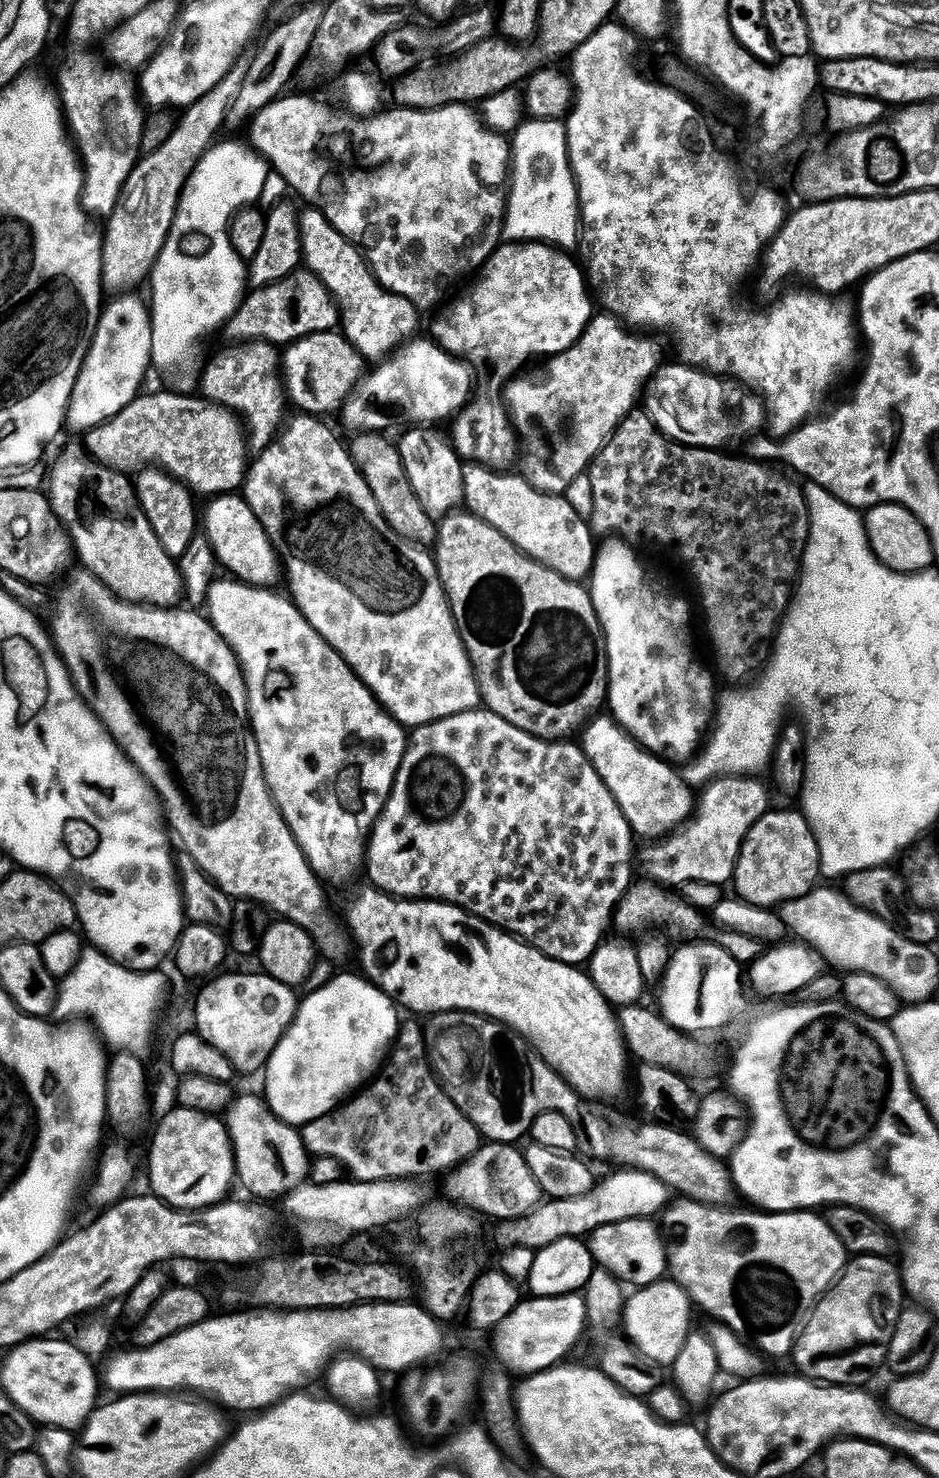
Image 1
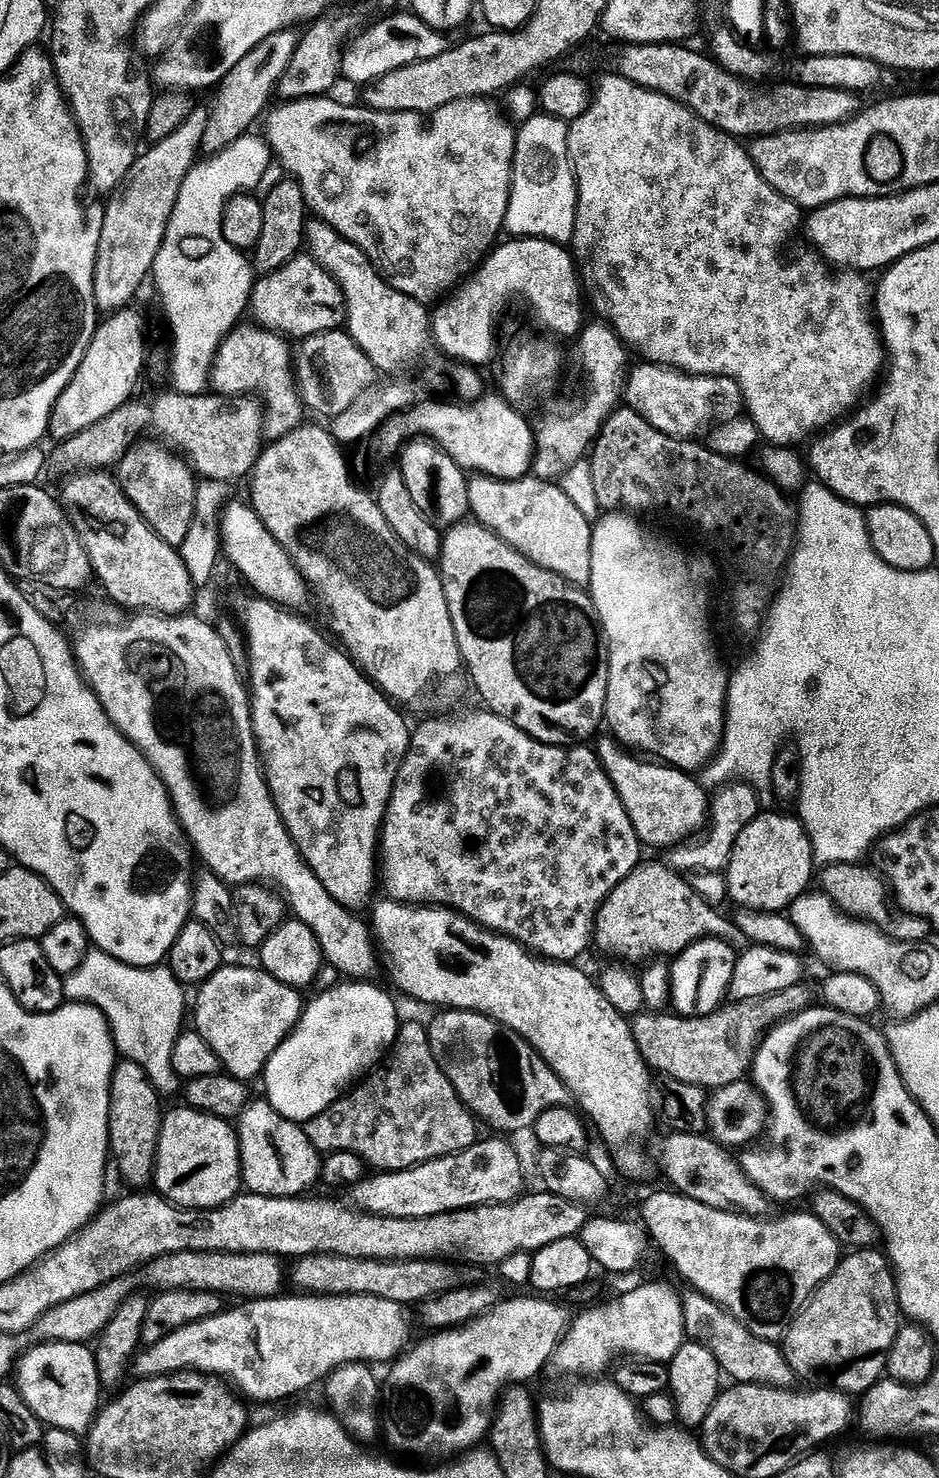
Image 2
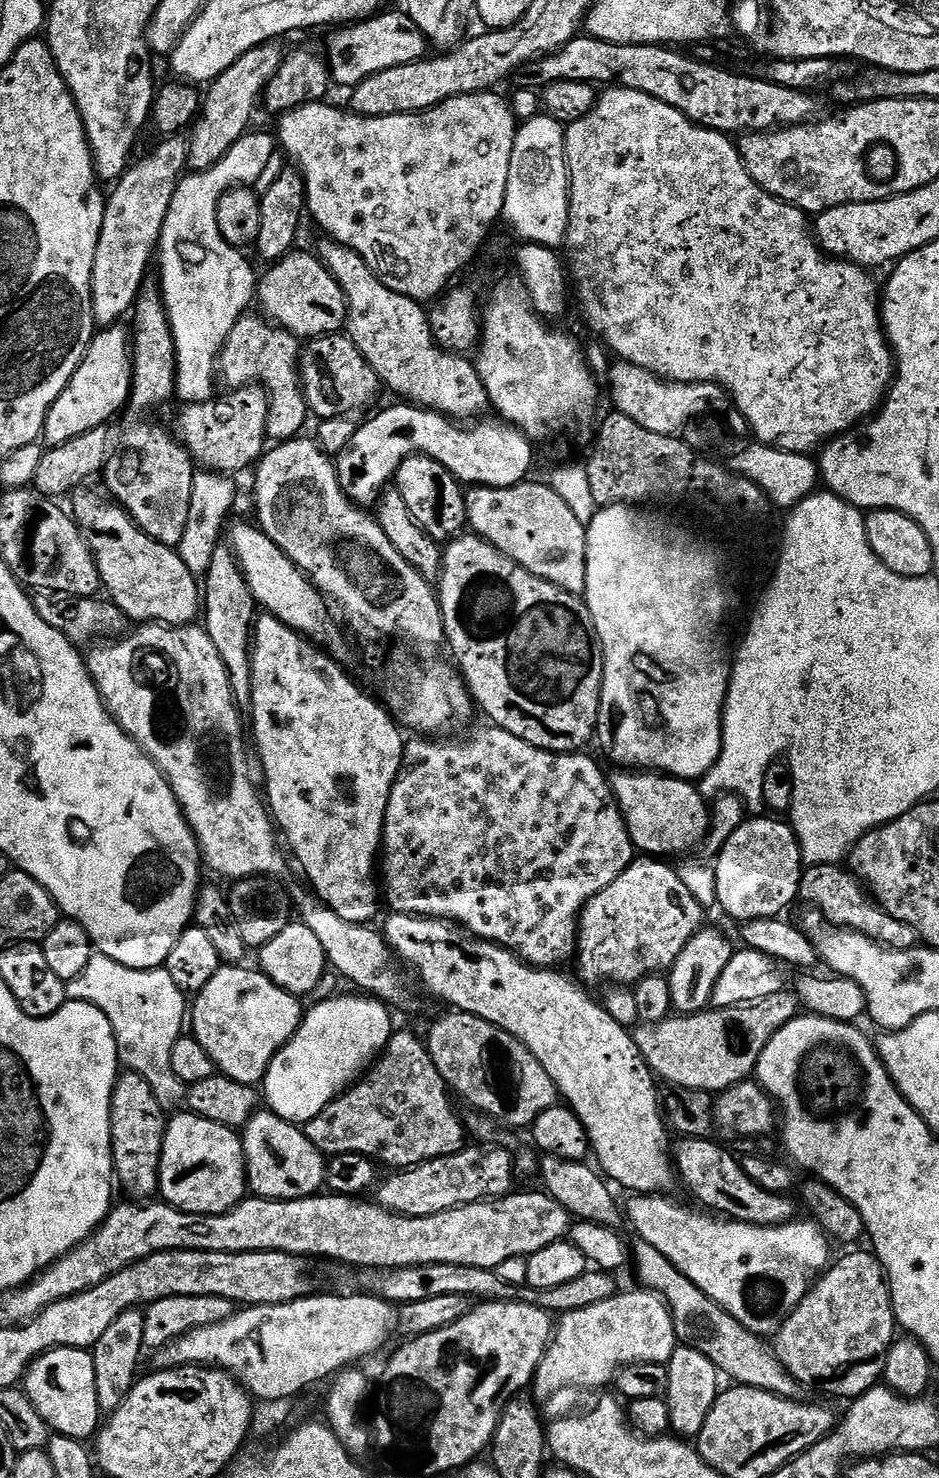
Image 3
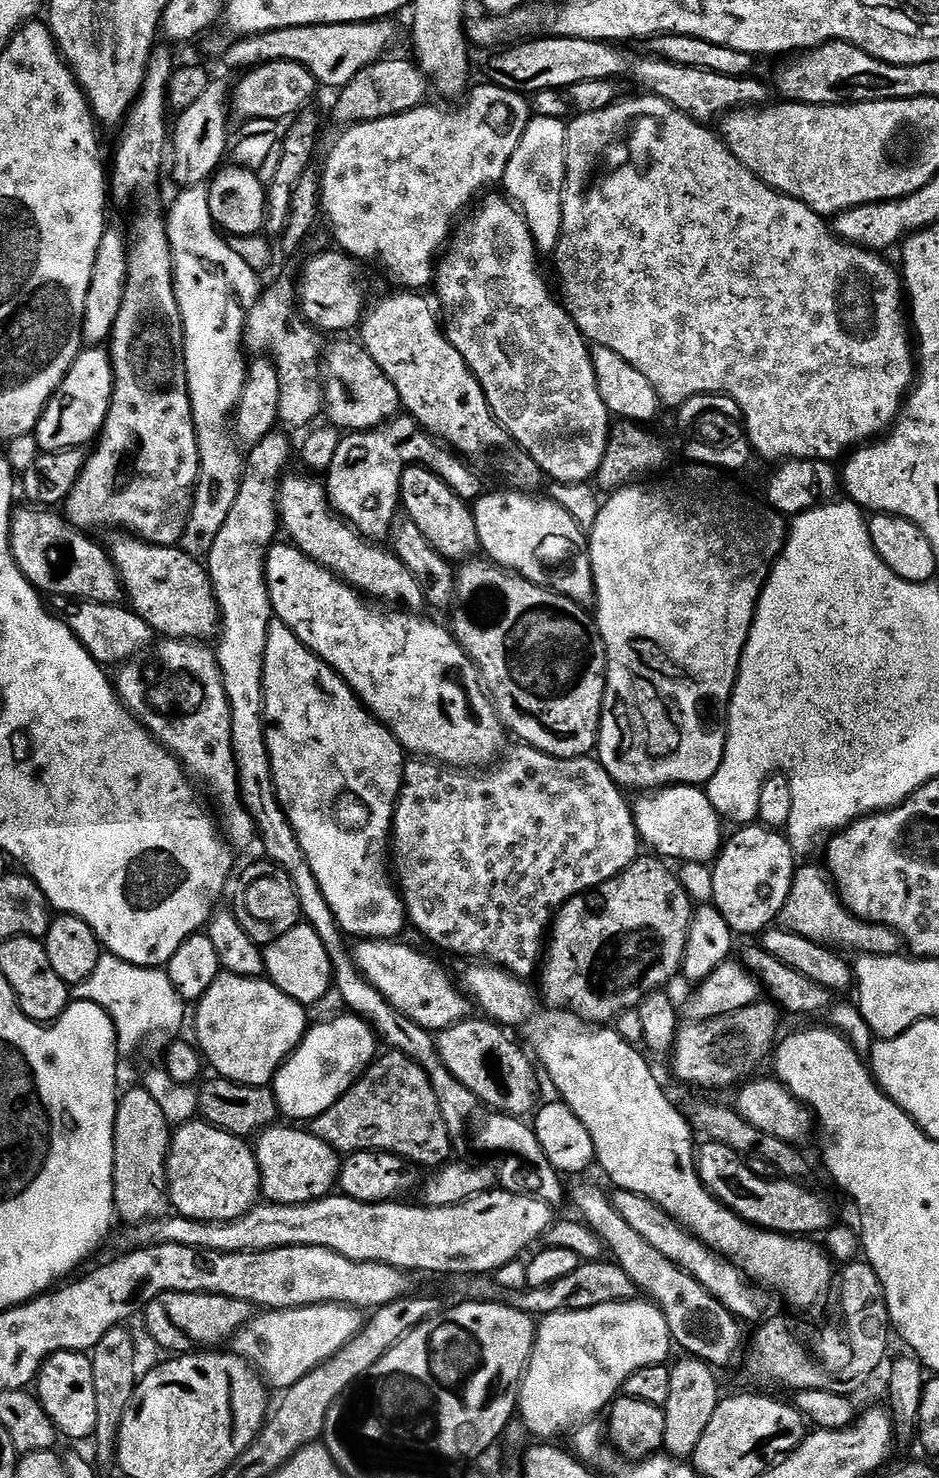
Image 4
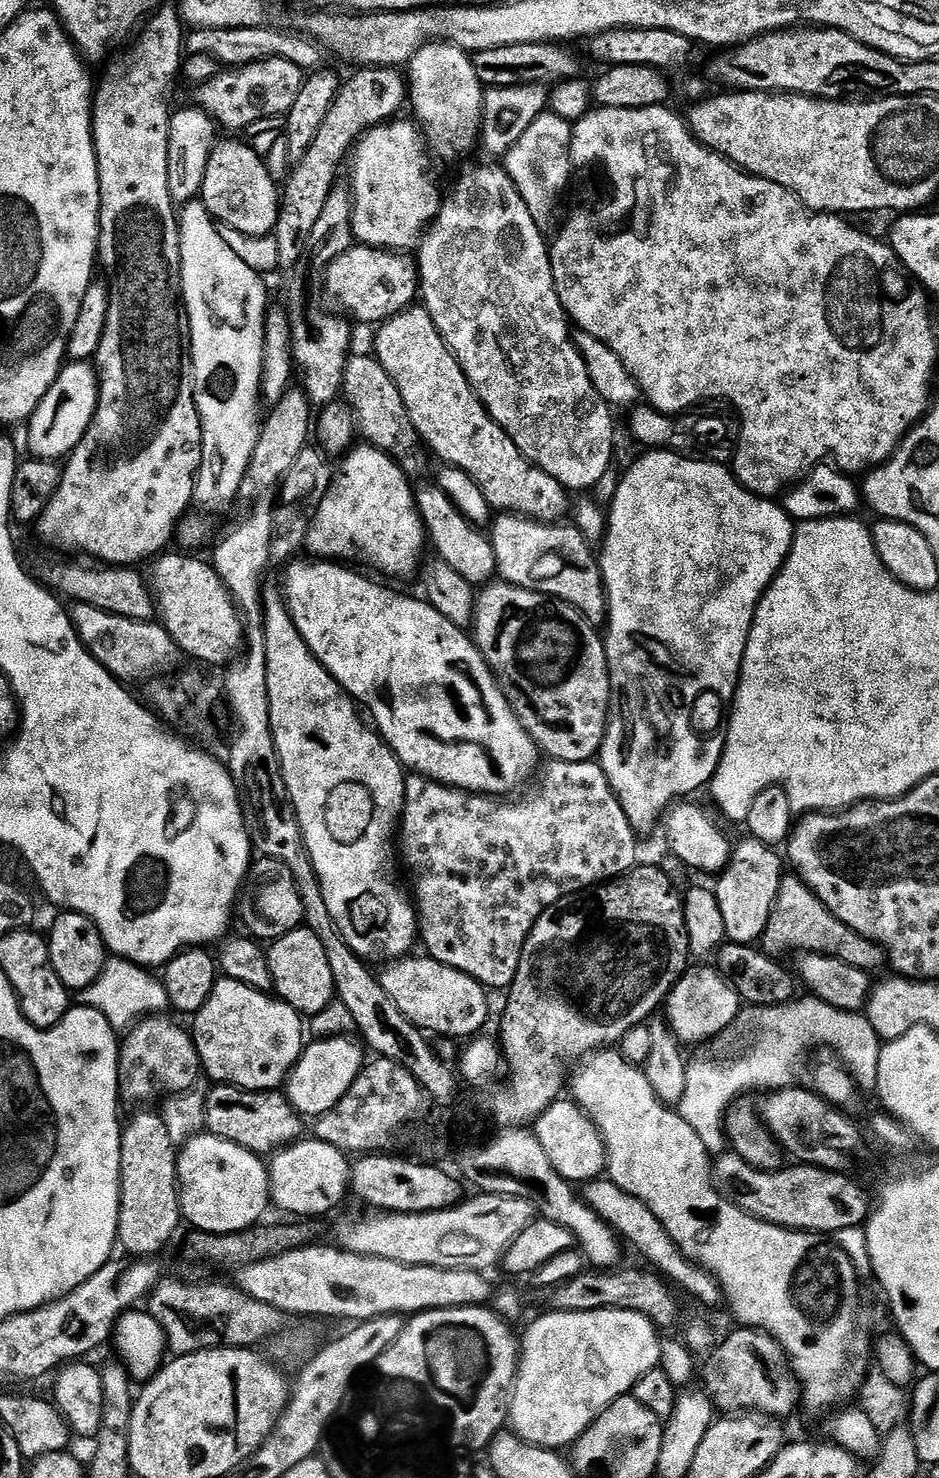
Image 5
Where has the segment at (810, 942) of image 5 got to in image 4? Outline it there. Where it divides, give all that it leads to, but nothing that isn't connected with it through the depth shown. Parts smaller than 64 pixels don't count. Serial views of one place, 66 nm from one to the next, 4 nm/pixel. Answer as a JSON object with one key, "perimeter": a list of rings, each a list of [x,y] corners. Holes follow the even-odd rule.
{"perimeter":[[[812,864],[805,868],[804,865],[797,867],[790,886],[790,898],[780,911],[778,920],[789,932],[833,950],[856,952],[865,956],[898,956],[902,952],[900,935],[894,929],[856,917],[840,899],[839,891],[827,871],[821,867],[815,868]]]}

